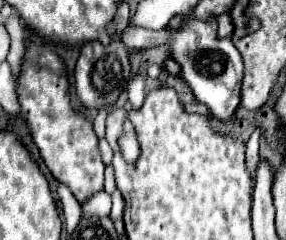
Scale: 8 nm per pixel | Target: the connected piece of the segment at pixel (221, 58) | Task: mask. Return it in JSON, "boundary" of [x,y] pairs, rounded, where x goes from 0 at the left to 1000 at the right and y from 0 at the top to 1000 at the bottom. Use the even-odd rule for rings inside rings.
{"boundary":[[[654,75],[633,92],[619,125],[570,125],[570,133],[528,133],[521,117],[493,108],[444,108],[423,142],[423,167],[451,208],[479,200],[535,200],[535,192],[598,192],[598,233],[633,267],[633,317],[668,358],[689,425],[717,433],[745,492],[794,508],[815,492],[836,425],[843,425],[843,325],[850,325],[850,250],[836,208],[815,192],[808,167],[759,150],[759,92],[731,83],[689,83]]]}

